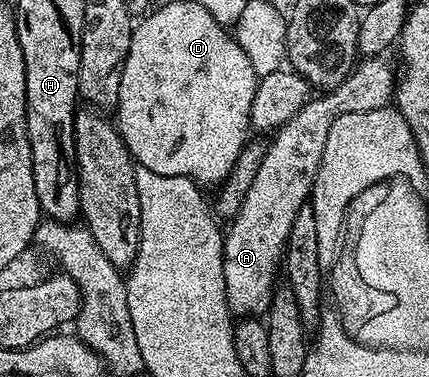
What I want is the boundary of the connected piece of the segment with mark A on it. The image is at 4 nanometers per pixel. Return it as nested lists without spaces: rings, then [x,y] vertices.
[[[382,56],[359,59],[338,86],[307,100],[300,110],[296,110],[296,114],[292,114],[292,118],[288,118],[288,122],[284,122],[273,133],[274,141],[266,144],[264,162],[260,162],[260,170],[252,182],[252,190],[248,190],[248,195],[244,197],[244,206],[240,206],[238,213],[229,221],[230,229],[225,229],[222,241],[226,304],[235,317],[258,318],[269,313],[270,299],[276,291],[274,279],[280,276],[288,234],[292,230],[296,214],[307,207],[310,191],[314,189],[314,179],[320,170],[320,158],[324,158],[324,145],[328,143],[328,130],[332,130],[332,122],[336,122],[336,118],[344,114],[364,114],[368,110],[385,108],[393,101],[395,91],[395,65],[393,68]]]

